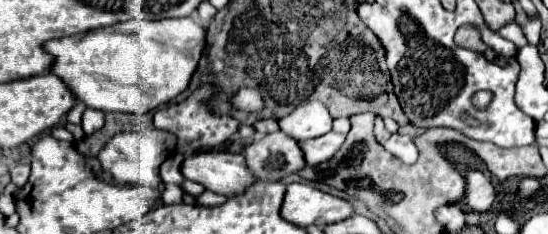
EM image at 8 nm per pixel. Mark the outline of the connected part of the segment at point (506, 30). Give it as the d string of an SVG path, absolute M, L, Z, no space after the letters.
M512 22L512 24L504 26L504 28L499 30L497 33L502 34L502 37L508 38L508 40L512 40L518 48L522 48L522 46L526 46L526 44L528 44L528 40L526 40L526 36L524 36L522 28L520 28L516 22Z

